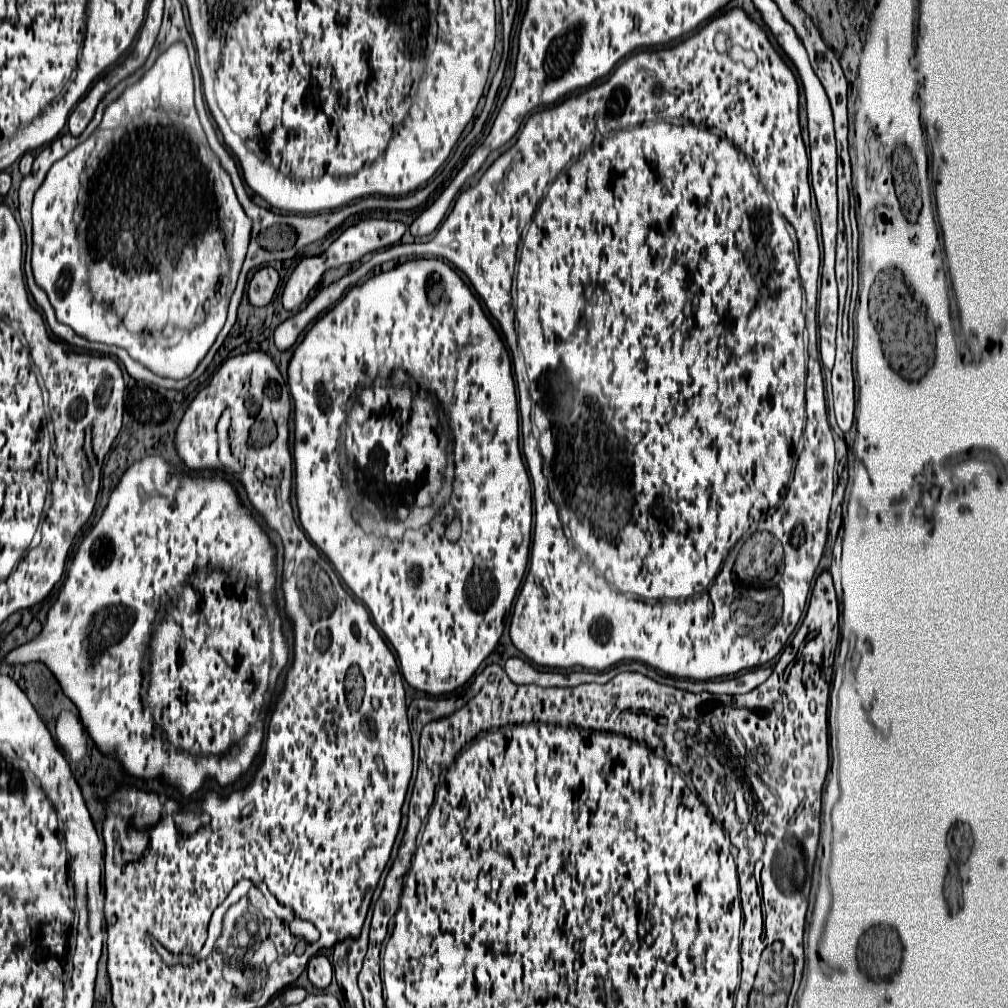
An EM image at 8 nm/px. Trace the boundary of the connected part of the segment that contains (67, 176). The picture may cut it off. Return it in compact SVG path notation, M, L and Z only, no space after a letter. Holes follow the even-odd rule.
M175 43L159 55L139 83L127 87L125 93L106 108L95 139L77 145L63 159L53 163L33 201L33 275L37 285L47 291L51 305L55 305L59 321L89 341L125 347L135 361L141 361L161 377L173 379L183 379L195 371L223 327L229 297L236 287L251 233L251 221L247 221L235 197L231 179L225 181L227 173L221 173L219 159L209 151L205 133L195 117L194 103L187 49L183 43ZM93 147L100 148L100 153L109 150L109 155L99 161L91 177L81 176ZM77 191L79 209L75 211ZM171 249L175 249L175 257L169 257Z

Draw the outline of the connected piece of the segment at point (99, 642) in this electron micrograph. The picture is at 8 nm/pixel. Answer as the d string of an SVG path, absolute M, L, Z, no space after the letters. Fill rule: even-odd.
M145 457L137 463L133 463L125 471L119 485L111 493L109 505L105 507L101 519L97 521L97 525L87 533L87 537L79 545L77 555L73 557L73 561L69 565L69 573L67 573L67 579L61 587L57 603L49 609L47 623L45 623L43 631L33 641L7 653L3 657L3 663L19 665L19 663L29 663L29 661L43 661L53 671L57 681L61 683L65 695L77 705L87 733L91 735L91 739L95 741L95 745L103 753L113 753L121 761L123 769L129 775L145 777L145 779L153 779L153 777L163 775L171 785L179 787L179 791L189 797L191 793L195 793L197 789L203 787L207 777L217 779L219 785L233 783L241 773L245 773L251 767L257 751L261 749L261 741L263 741L263 733L265 733L265 719L259 717L259 705L265 704L264 695L267 697L268 684L269 695L275 693L277 677L283 671L283 667L287 665L287 643L285 643L285 637L281 633L281 619L273 617L269 621L269 615L267 615L269 605L271 607L275 605L273 599L275 599L275 549L273 549L269 537L265 535L263 527L241 505L235 489L221 477L183 477L171 465L167 465L161 457ZM171 591L177 593L175 599L171 597ZM147 641L151 645L149 679L145 675L147 673L145 671L145 657L149 651ZM147 683L149 683L147 705L153 709L155 719L151 717L151 709L147 709L145 701L141 703L141 687L147 687ZM155 723L159 725L159 729L163 729L163 733L159 733ZM171 741L179 741L179 745L183 745L183 749L171 745Z

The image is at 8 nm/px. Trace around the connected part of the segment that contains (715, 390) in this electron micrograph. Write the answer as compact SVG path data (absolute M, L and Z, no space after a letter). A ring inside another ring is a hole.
M733 9L713 19L709 25L705 25L697 35L689 37L687 41L671 49L639 51L625 59L607 81L565 99L557 107L531 115L523 131L519 133L517 143L483 173L481 181L475 187L465 189L457 197L451 213L441 223L431 241L391 245L375 253L359 269L351 271L349 275L343 275L339 281L333 281L327 287L321 287L317 295L311 297L311 301L297 315L277 325L273 333L275 345L281 351L289 349L297 341L297 335L309 325L309 321L313 321L319 313L323 313L335 301L339 301L351 285L355 285L363 275L369 273L369 269L389 259L401 257L443 257L451 261L455 267L459 267L473 283L478 297L485 301L491 316L499 322L506 344L513 355L523 431L523 451L533 481L535 501L535 535L529 573L519 591L511 617L509 633L513 645L535 665L543 667L569 669L581 665L585 669L605 671L607 667L619 661L641 661L667 675L693 681L707 681L713 677L733 675L737 671L761 667L767 661L771 661L783 649L789 635L795 631L806 607L817 565L823 557L835 489L836 452L830 427L830 422L835 422L832 386L830 379L826 379L823 374L824 371L825 374L827 372L822 367L825 366L823 361L822 365L820 362L821 353L818 353L819 299L816 295L819 292L821 253L811 208L809 157L799 129L799 87L793 71L783 63L779 53L767 39L767 33L757 23L753 23L743 9ZM719 31L723 31L735 45L741 45L743 49L753 49L757 53L755 69L747 69L743 63L727 63L725 55L719 55L715 51L713 39ZM771 199L777 205L777 213L769 207ZM579 309L583 309L583 325L579 325ZM541 455L545 455L547 461L553 461L555 481L561 493L565 483L567 503L571 505L571 509L575 509L575 513L579 511L577 517L585 531L599 531L599 539L597 533L593 533L595 545L597 547L603 545L603 549L599 551L609 551L609 547L615 547L615 561L607 565L609 567L607 571L599 571L601 575L593 569L593 563L585 563L587 557L581 555L577 547L569 545L559 521L559 511L555 509L555 503L547 493L548 481L543 475ZM753 523L757 523L759 531L769 531L773 537L777 537L785 549L783 561L785 569L779 581L779 589L785 599L783 617L773 627L773 631L759 641L743 639L737 635L731 623L730 610L736 591L732 568L743 545L741 537L751 529Z

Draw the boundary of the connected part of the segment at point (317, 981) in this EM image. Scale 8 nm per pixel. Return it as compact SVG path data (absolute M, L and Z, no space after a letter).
M325 955L311 957L307 971L309 971L309 981L313 983L315 989L327 989L329 987L331 977L333 977L333 967Z

